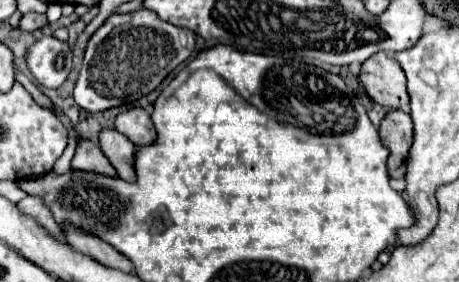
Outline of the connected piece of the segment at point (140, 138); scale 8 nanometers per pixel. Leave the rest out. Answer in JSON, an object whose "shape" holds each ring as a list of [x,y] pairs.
{"shape":[[[130,108],[116,118],[116,130],[136,146],[148,146],[156,140],[156,128],[144,108]]]}

